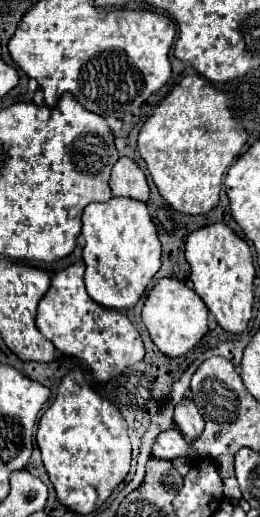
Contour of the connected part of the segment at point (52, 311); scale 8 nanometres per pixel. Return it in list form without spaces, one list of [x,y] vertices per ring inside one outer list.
[[[73,264],[53,276],[51,288],[39,304],[35,322],[39,332],[47,340],[51,340],[59,352],[85,360],[93,370],[93,378],[97,382],[109,382],[125,368],[143,360],[145,348],[141,342],[141,334],[123,312],[109,310],[93,302],[93,298],[85,290],[83,272],[85,264]]]

